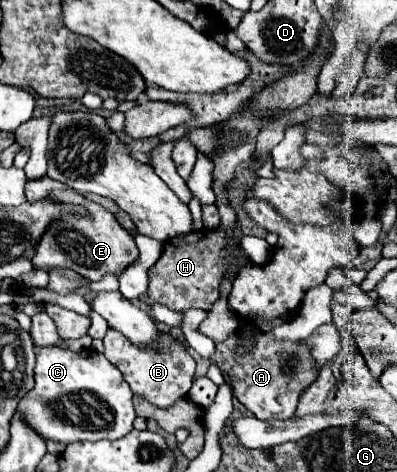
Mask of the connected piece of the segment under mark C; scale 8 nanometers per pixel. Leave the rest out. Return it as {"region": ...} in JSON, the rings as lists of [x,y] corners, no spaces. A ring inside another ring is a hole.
{"region":[[[44,346],[38,348],[36,354],[36,368],[34,368],[34,388],[18,402],[18,412],[24,416],[24,422],[38,432],[44,440],[54,440],[60,444],[72,444],[78,440],[118,440],[126,436],[132,430],[132,422],[136,418],[134,406],[132,406],[132,390],[128,382],[122,378],[122,372],[118,372],[104,354],[100,352],[86,352],[86,354],[76,354],[66,348],[58,346]],[[74,392],[92,392],[100,400],[100,410],[102,418],[108,418],[108,426],[96,428],[96,430],[84,430],[74,424],[62,422],[62,418],[56,416],[52,410],[52,404],[62,398],[62,394],[74,394]]]}

